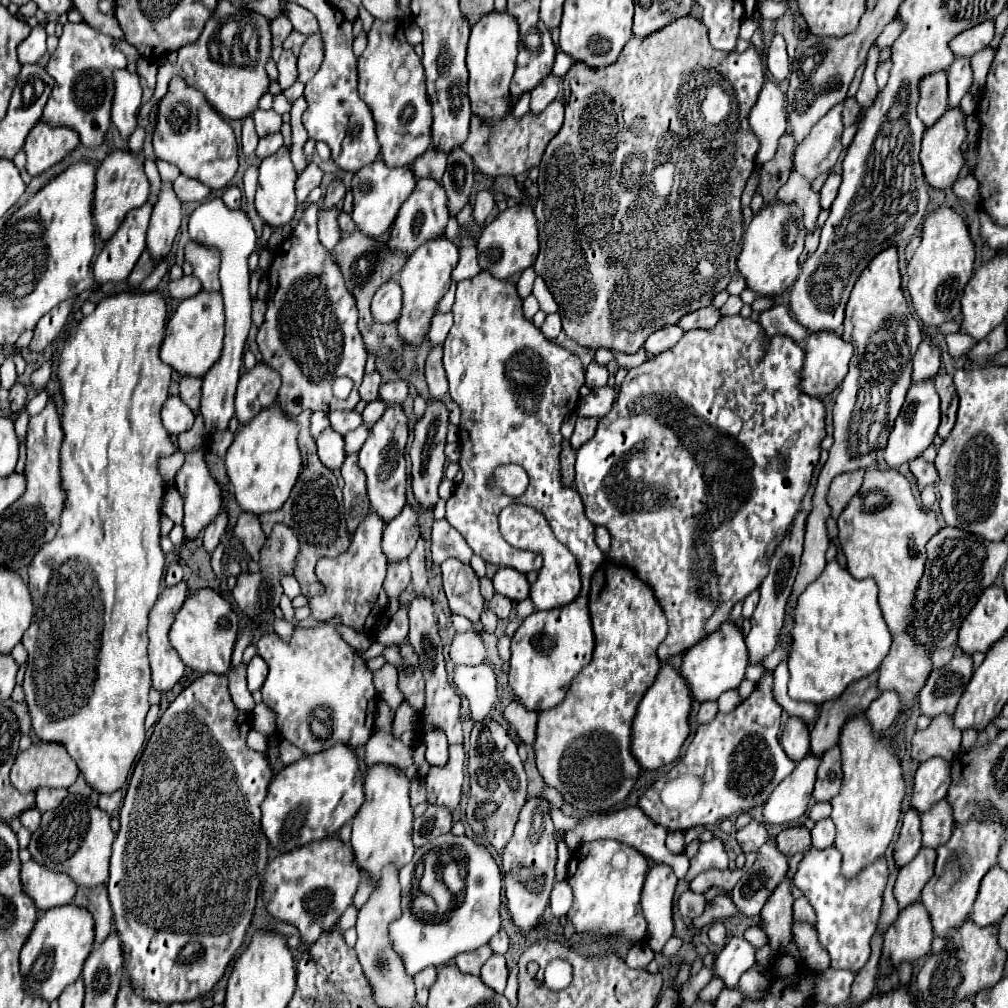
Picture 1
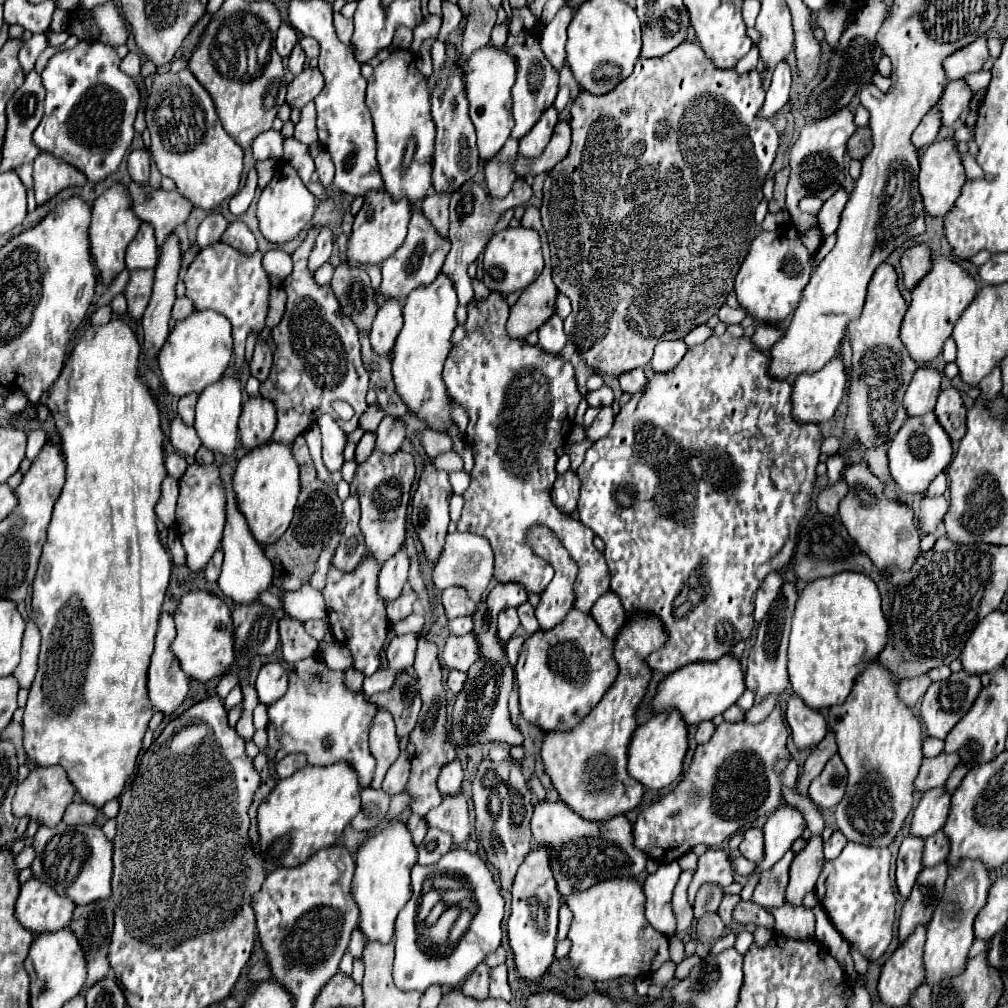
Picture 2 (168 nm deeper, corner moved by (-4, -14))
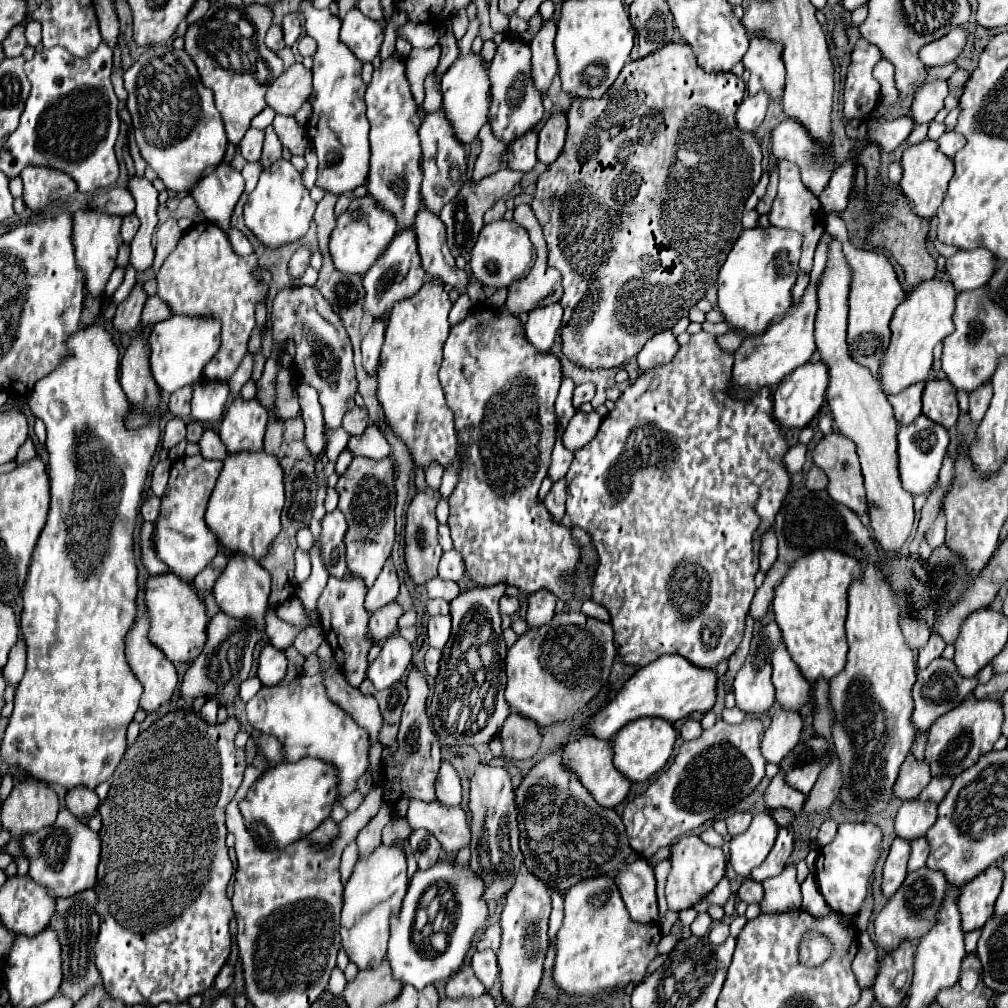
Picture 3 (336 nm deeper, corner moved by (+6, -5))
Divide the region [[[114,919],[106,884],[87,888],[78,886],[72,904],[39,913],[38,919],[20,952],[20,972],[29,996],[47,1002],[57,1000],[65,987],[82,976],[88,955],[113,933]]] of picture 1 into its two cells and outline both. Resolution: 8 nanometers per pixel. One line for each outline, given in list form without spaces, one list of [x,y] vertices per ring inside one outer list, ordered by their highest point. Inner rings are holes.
[[[106,884],[87,888],[78,886],[72,904],[87,909],[94,920],[94,946],[101,945],[109,934],[113,933],[114,919],[109,902]]]
[[[68,904],[39,913],[20,952],[22,983],[28,995],[47,1002],[57,1000],[65,987],[82,976],[85,960],[95,947],[94,938],[94,920],[87,909]]]

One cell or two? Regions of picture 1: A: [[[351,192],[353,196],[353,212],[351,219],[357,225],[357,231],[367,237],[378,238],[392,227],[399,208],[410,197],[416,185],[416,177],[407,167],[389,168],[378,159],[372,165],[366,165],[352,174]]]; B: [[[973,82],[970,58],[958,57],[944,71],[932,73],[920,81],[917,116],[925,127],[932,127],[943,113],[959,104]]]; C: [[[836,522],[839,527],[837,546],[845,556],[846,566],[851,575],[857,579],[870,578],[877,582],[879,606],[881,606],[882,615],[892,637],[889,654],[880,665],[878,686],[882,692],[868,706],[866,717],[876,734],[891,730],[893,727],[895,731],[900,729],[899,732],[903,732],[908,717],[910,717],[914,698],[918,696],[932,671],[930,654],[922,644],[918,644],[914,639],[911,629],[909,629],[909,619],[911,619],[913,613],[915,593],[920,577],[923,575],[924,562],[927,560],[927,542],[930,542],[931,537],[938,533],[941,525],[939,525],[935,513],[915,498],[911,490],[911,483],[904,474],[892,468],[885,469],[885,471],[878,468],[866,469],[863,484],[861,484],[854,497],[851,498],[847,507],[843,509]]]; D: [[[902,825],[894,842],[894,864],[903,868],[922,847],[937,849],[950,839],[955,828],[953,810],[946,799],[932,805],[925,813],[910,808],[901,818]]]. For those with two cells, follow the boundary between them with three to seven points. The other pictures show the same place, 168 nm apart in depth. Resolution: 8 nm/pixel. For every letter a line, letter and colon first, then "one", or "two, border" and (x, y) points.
A: one
B: two, border (946, 72), (947, 90), (948, 107)
C: two, border (882, 692), (892, 689), (901, 699), (901, 708), (894, 727)
D: two, border (920, 814), (920, 830), (922, 846)

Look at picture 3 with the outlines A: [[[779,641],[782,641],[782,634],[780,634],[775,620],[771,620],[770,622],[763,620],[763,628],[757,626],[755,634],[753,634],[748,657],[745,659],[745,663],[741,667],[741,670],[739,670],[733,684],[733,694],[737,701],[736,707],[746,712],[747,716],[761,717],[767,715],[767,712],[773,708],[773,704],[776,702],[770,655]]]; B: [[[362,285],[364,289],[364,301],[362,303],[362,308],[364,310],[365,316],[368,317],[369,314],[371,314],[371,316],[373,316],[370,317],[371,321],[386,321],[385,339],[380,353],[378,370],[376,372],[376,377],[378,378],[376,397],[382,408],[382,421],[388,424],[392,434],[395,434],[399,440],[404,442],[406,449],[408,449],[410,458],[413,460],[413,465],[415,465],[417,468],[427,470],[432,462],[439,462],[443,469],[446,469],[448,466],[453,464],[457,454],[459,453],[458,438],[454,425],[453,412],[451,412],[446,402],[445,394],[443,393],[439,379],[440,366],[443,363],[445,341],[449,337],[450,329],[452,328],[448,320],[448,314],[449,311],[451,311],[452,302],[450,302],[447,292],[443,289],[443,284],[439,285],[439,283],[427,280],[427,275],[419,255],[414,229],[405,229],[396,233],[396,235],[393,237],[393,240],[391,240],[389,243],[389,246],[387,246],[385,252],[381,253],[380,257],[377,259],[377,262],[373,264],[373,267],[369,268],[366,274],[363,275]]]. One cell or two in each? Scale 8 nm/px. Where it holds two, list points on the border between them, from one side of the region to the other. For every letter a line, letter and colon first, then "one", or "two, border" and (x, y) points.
A: one
B: two, border (426, 279), (424, 284), (410, 298), (398, 301), (390, 309), (385, 320)

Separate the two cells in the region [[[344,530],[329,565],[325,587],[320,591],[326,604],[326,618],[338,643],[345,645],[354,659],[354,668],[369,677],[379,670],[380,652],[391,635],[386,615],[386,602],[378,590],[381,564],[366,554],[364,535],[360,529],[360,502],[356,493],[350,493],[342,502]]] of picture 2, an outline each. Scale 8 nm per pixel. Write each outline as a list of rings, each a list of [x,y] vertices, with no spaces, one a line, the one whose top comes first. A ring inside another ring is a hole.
[[[350,493],[342,502],[344,530],[335,549],[332,562],[343,572],[354,571],[366,554],[364,535],[360,529],[360,502],[356,493]]]
[[[369,554],[362,557],[354,571],[343,572],[329,565],[325,587],[320,591],[326,604],[326,618],[338,643],[345,645],[354,659],[354,668],[369,677],[379,670],[380,652],[391,635],[386,602],[378,590],[381,564]]]

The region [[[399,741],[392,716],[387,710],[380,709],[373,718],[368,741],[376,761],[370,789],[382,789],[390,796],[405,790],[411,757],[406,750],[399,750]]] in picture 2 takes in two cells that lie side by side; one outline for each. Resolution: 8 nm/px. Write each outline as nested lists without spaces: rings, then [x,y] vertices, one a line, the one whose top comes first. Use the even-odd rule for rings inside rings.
[[[380,709],[373,718],[368,741],[371,755],[376,761],[369,784],[370,789],[382,789],[387,770],[399,758],[399,741],[392,716],[387,710]]]
[[[400,751],[399,758],[395,760],[393,766],[387,770],[385,775],[382,791],[390,796],[396,793],[402,793],[405,790],[411,770],[411,757],[407,751]]]

